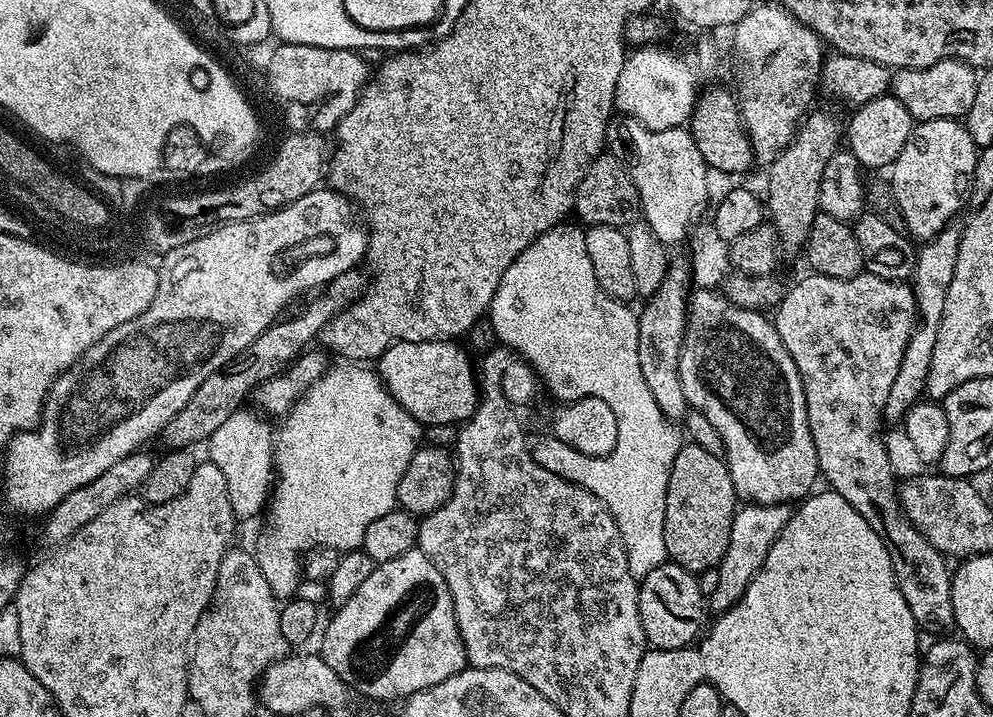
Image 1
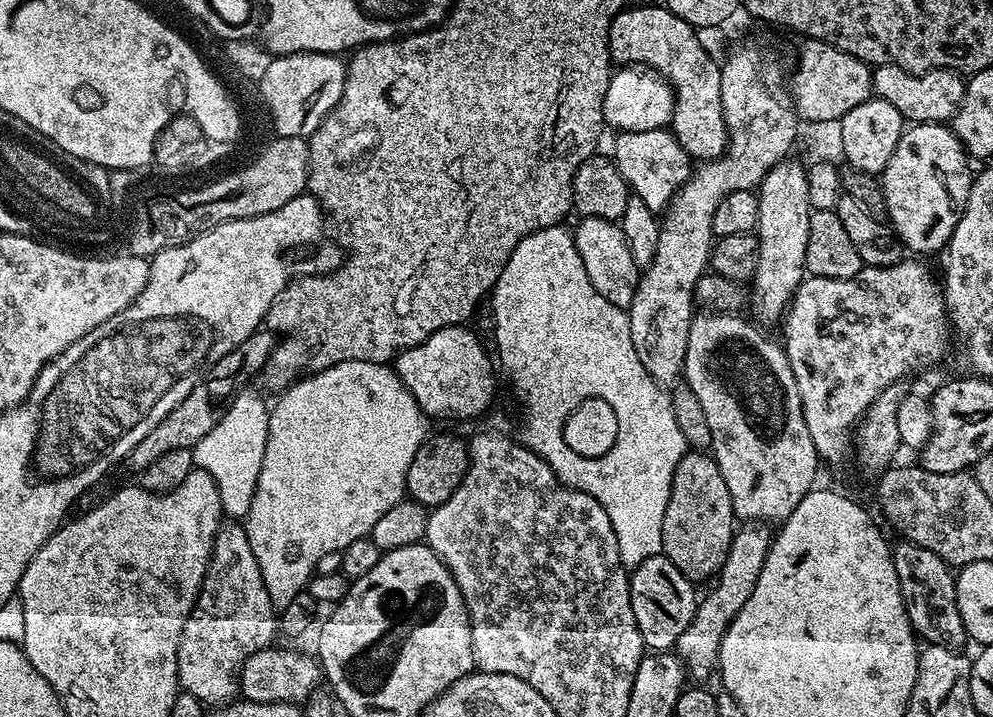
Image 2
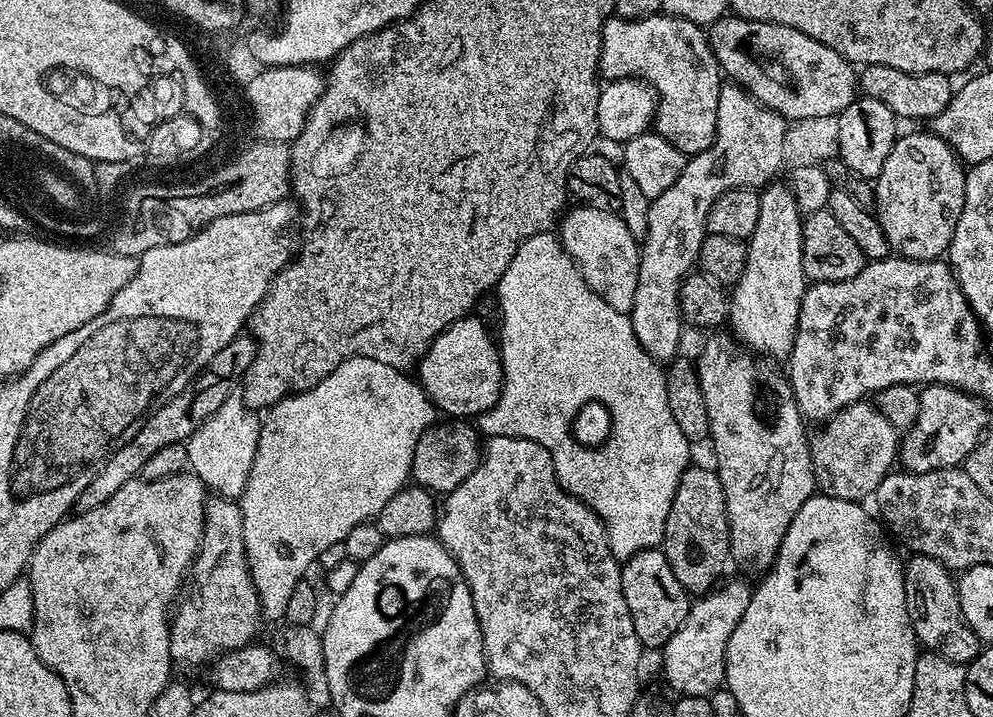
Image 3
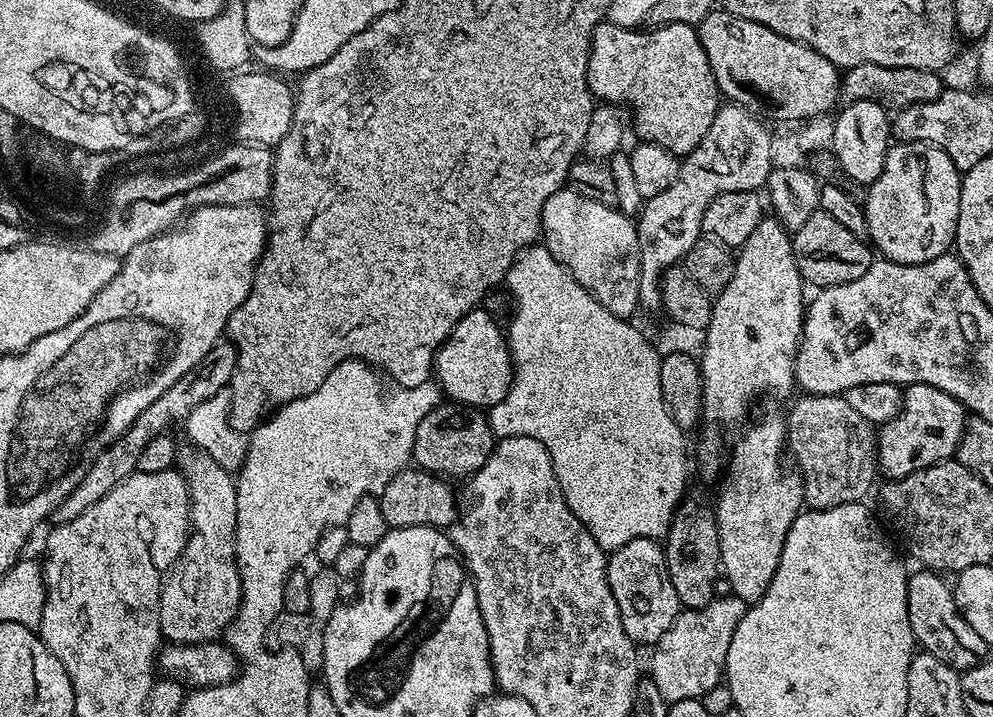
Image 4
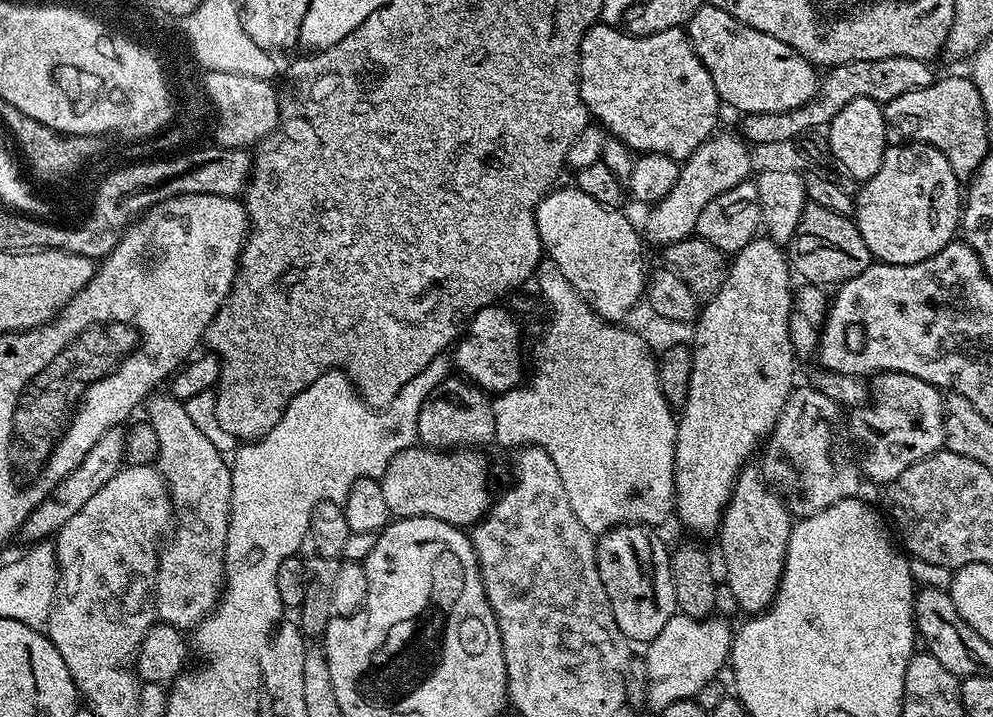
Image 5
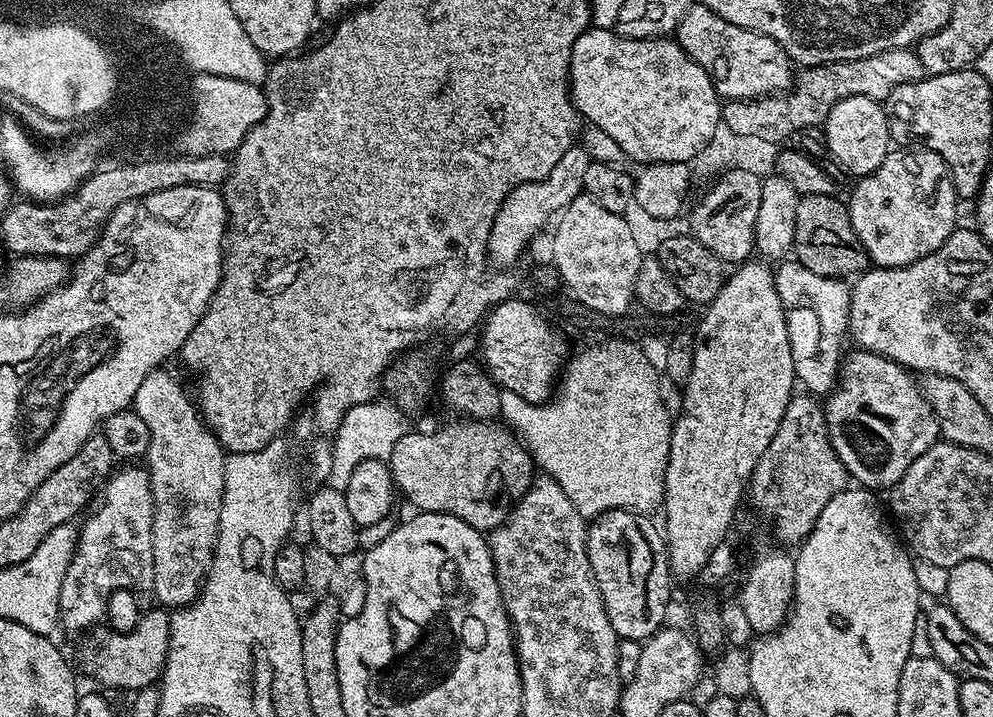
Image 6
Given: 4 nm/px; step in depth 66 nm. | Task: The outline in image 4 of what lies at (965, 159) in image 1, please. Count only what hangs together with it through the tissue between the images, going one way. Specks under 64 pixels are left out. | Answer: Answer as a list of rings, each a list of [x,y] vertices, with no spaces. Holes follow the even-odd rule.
[[[920,140],[893,143],[884,159],[882,174],[867,185],[868,197],[862,200],[868,227],[867,239],[874,245],[875,251],[895,264],[921,264],[945,255],[956,239],[961,179],[962,173],[938,146],[924,144]]]

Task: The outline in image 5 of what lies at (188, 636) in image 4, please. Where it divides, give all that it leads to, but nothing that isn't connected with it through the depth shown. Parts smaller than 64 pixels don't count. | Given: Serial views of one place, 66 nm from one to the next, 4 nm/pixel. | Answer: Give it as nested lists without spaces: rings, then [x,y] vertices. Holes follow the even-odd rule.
[[[160,395],[148,397],[146,420],[158,434],[158,467],[168,483],[174,527],[158,552],[154,601],[163,623],[192,630],[215,610],[224,590],[232,469],[225,453],[216,449],[188,417],[184,402]]]

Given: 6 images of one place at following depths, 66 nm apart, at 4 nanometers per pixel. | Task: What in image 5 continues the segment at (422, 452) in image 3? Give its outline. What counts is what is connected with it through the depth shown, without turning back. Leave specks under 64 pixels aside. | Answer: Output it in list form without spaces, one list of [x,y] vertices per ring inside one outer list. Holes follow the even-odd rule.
[[[453,374],[438,384],[422,406],[418,414],[419,443],[436,451],[456,450],[459,448],[484,448],[496,438],[494,430],[494,410],[489,393],[475,384]]]

